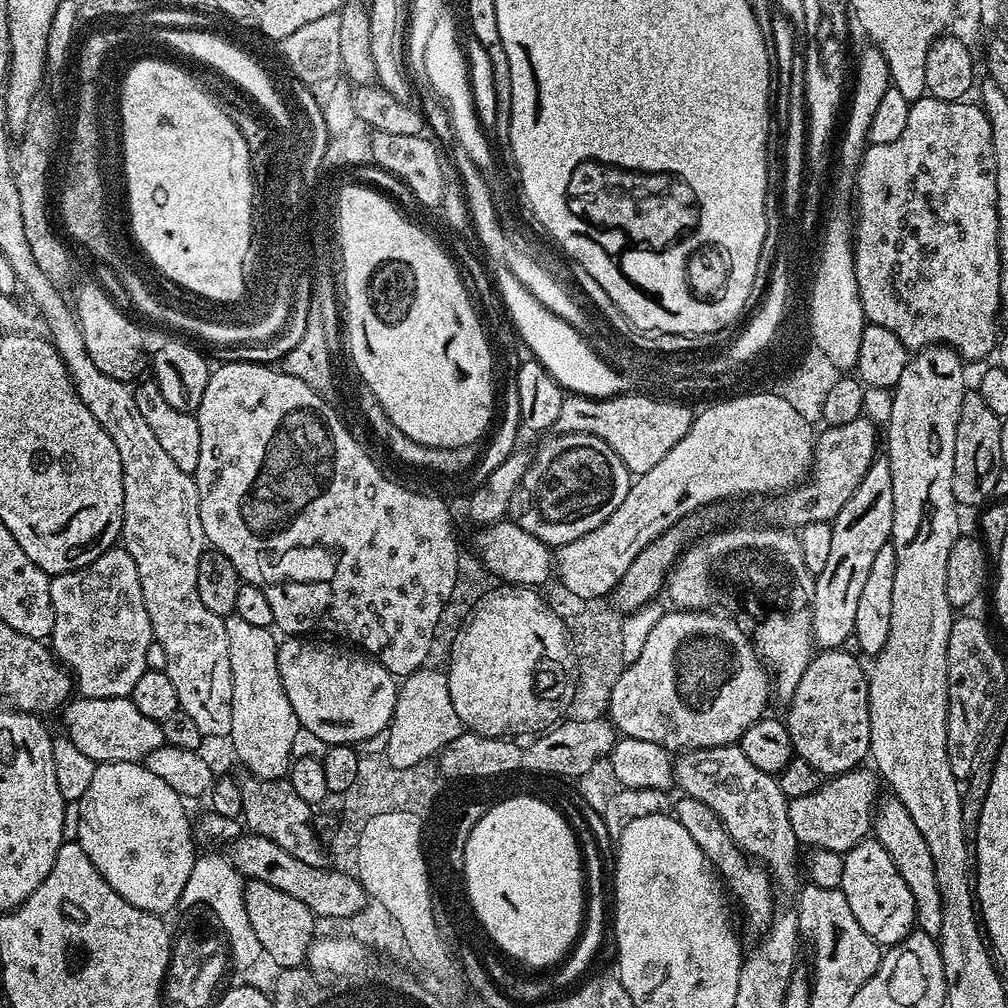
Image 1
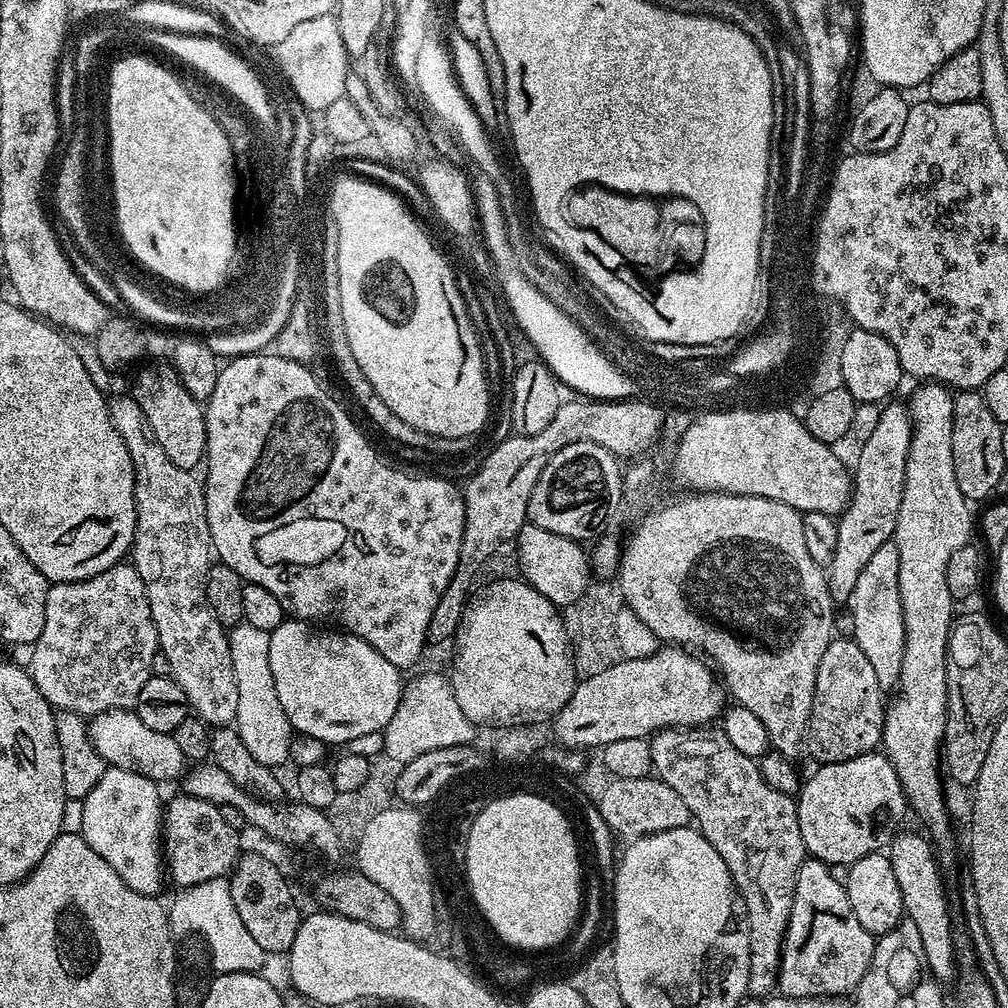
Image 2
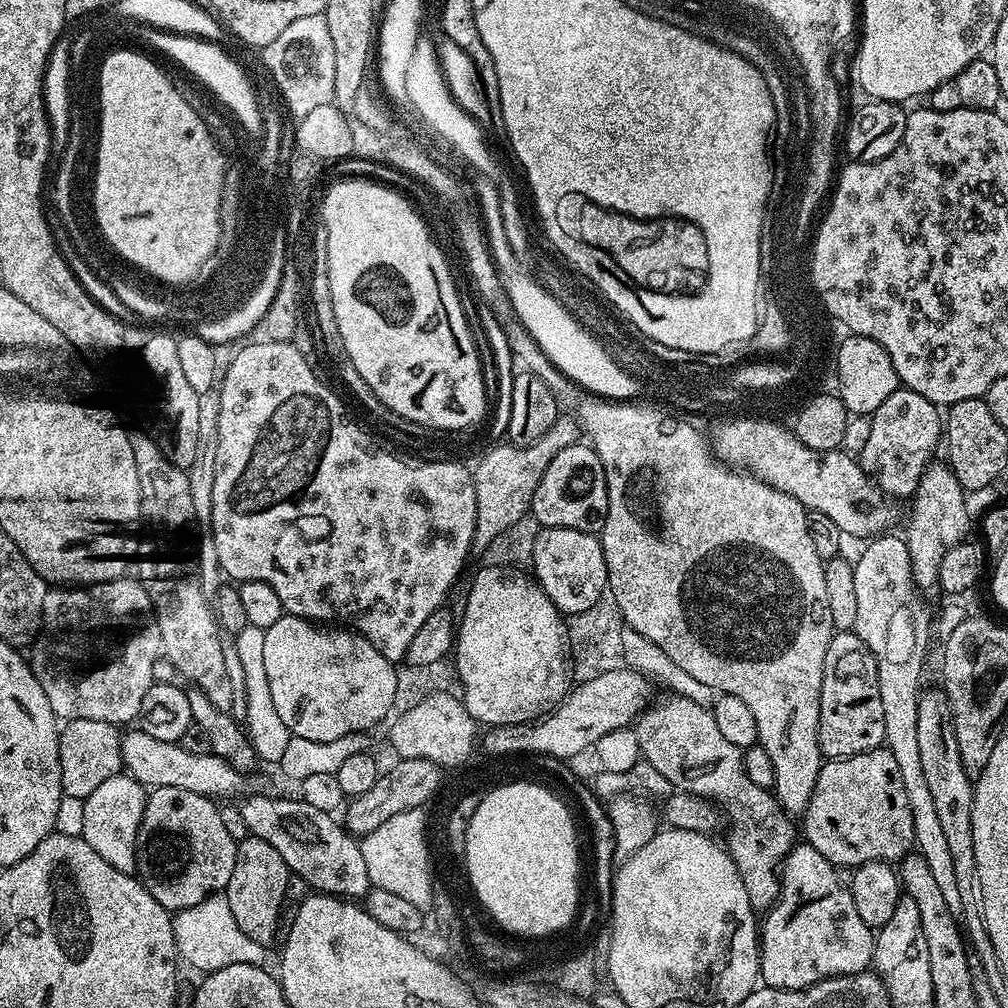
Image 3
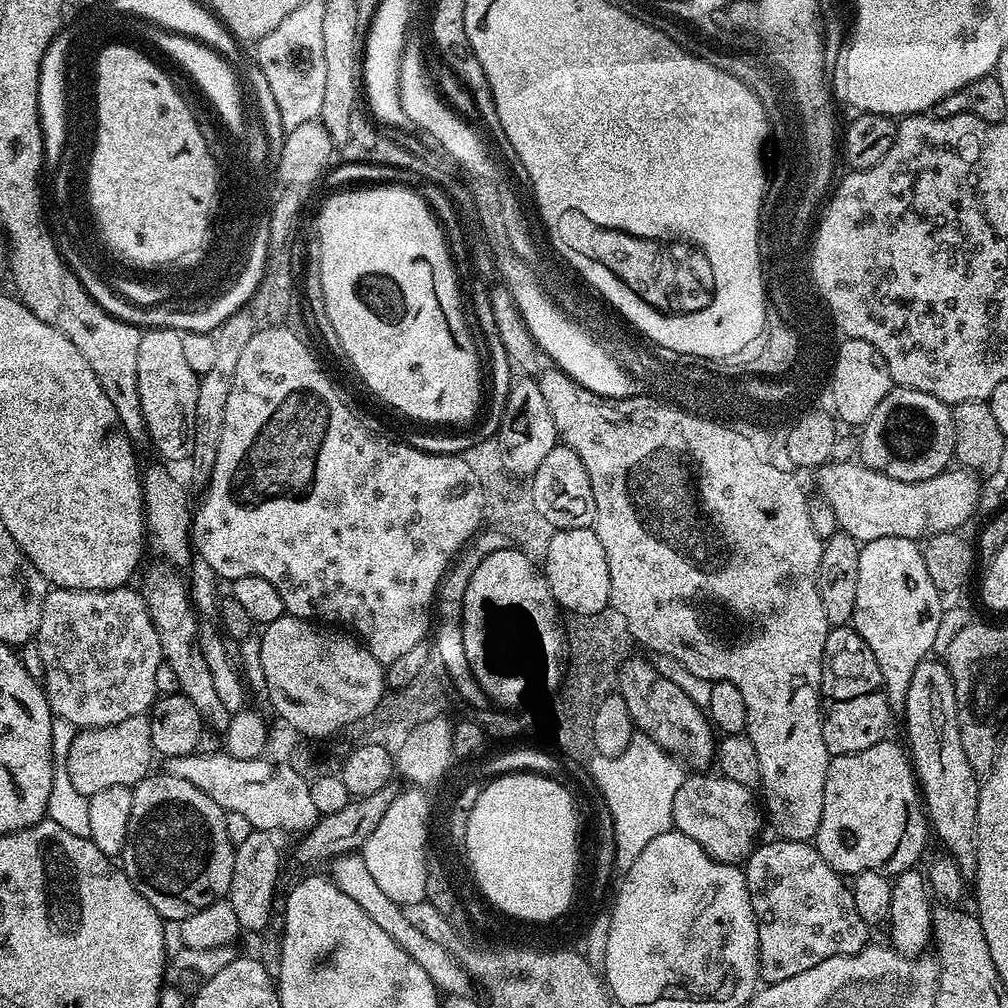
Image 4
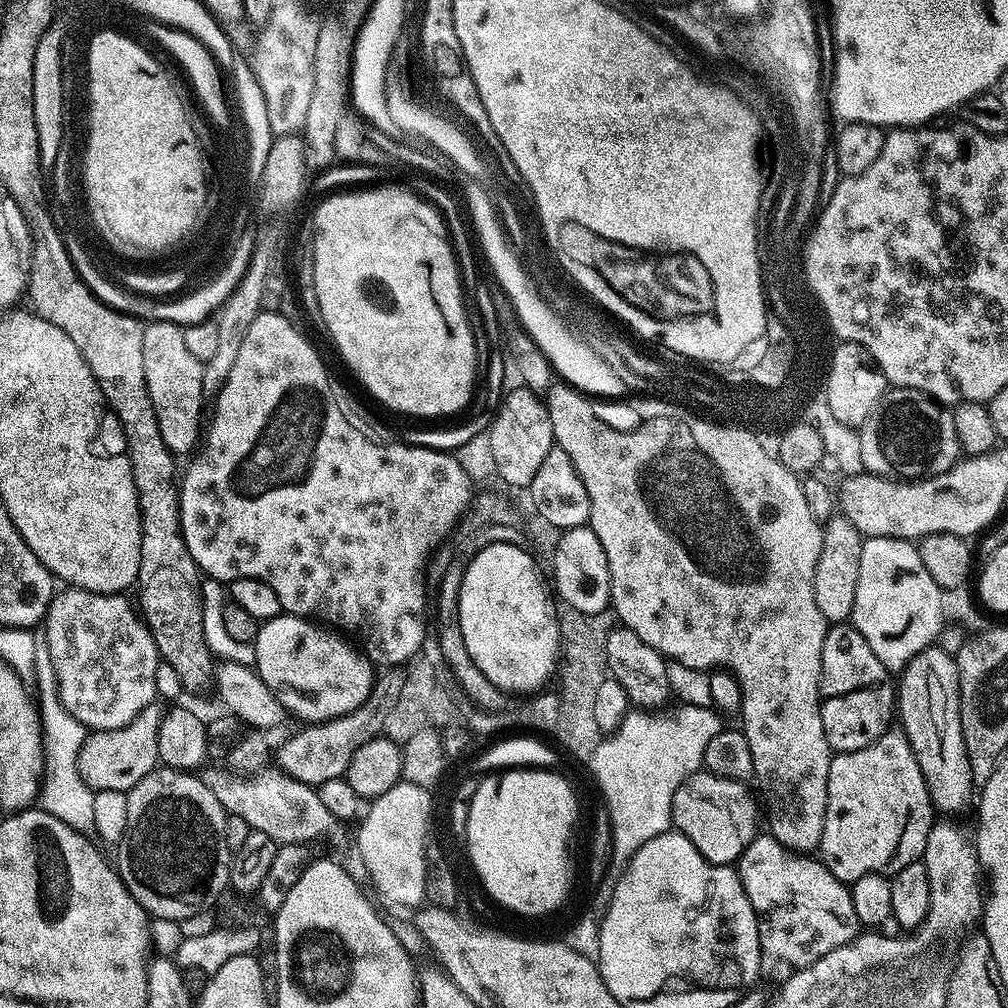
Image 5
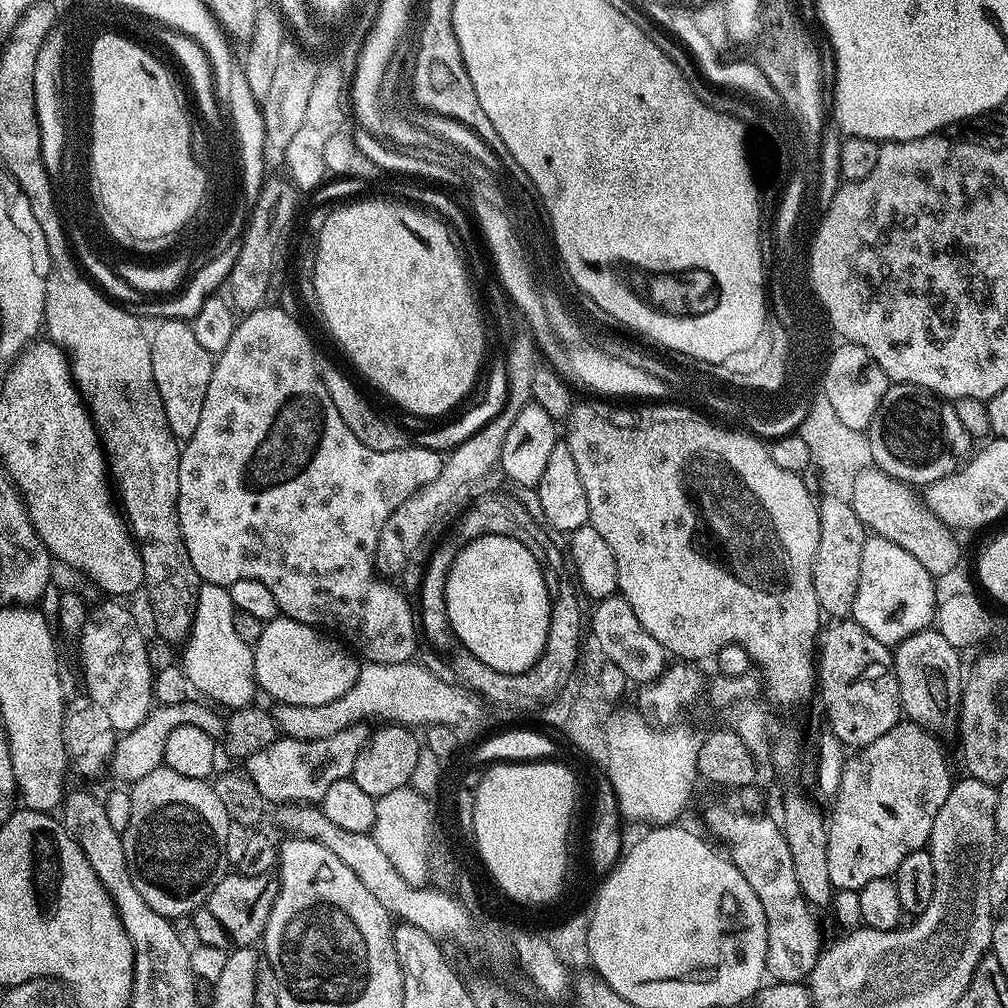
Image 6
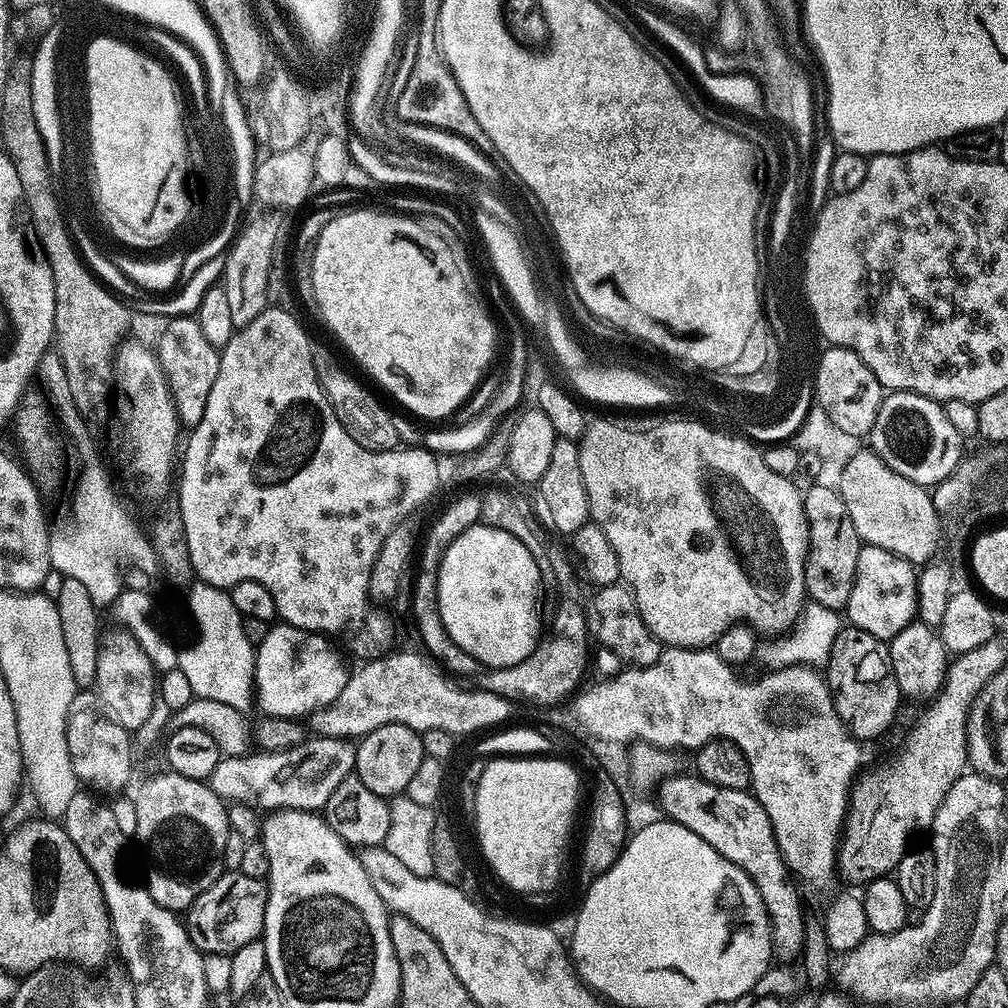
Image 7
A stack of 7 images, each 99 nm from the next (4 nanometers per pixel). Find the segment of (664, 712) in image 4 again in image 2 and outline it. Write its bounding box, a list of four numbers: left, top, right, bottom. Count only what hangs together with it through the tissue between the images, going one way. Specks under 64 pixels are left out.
[651,726,806,998]

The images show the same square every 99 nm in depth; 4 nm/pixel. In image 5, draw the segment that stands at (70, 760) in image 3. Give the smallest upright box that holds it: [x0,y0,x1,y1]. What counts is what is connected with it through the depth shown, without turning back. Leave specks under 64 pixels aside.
[78,702,166,792]

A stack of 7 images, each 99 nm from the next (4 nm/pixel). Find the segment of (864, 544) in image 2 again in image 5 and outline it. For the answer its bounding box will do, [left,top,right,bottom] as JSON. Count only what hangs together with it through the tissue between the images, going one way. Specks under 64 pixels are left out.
[858,387,962,482]

